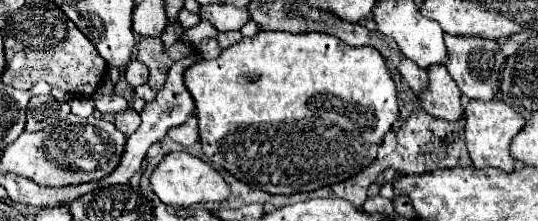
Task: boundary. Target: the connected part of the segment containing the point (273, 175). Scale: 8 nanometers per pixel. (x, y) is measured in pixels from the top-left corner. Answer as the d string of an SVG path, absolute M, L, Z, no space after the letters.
M259 31L255 37L245 37L237 45L223 49L217 59L211 59L211 61L201 59L193 63L191 67L187 67L183 79L185 79L185 87L195 99L195 109L197 109L197 119L199 119L199 141L201 141L201 147L207 159L223 167L225 171L229 171L235 179L247 183L253 189L261 189L265 193L315 191L319 187L345 181L347 177L359 173L359 169L365 169L377 157L377 147L383 141L383 135L395 125L399 117L395 83L391 79L391 73L381 53L375 47L351 47L339 41L337 37L325 35L325 33L291 35L285 31Z

